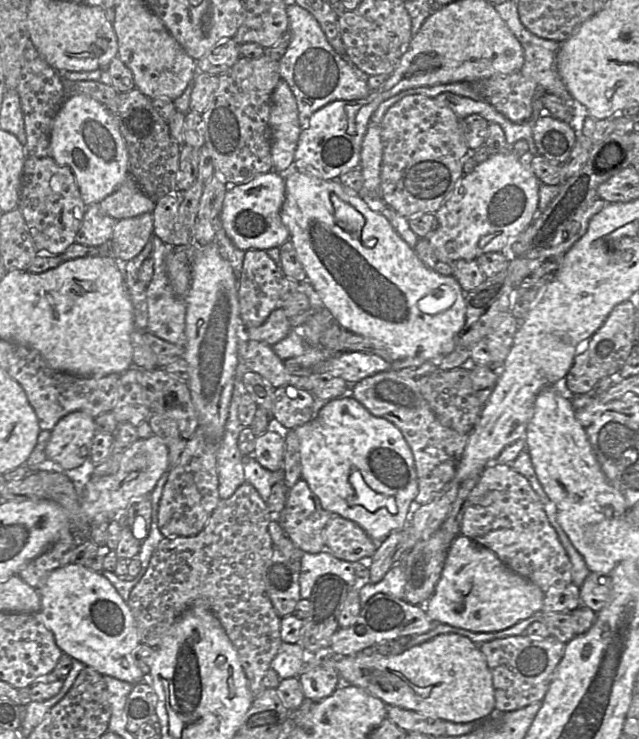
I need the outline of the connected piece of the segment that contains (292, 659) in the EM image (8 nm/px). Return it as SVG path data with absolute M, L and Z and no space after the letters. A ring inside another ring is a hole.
M282 642L270 666L276 671L281 681L299 677L306 663L308 663L308 654L301 644Z

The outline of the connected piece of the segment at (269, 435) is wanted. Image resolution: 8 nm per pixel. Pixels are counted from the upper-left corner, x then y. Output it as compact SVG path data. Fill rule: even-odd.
M281 428L281 434L267 430L255 438L253 456L261 466L271 472L284 470L285 438L288 430Z

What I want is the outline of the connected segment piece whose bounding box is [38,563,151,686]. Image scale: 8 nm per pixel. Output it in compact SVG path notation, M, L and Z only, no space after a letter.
M69 563L53 570L38 592L40 614L63 653L101 675L133 685L145 682L151 686L150 673L144 676L135 661L135 650L141 643L136 621L108 579L82 565Z

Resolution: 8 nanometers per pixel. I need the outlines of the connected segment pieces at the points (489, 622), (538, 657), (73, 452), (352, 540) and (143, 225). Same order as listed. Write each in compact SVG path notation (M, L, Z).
M460 533L450 545L440 580L424 609L435 622L489 633L538 614L544 597L539 586L511 570L490 549Z
M525 634L487 641L478 646L492 674L497 713L515 711L541 702L565 648L565 644L552 635L547 638L533 638Z
M73 412L59 420L46 446L47 458L58 463L64 472L80 467L90 459L95 419L85 412Z
M333 516L329 520L322 537L324 552L352 563L369 560L377 547L377 542L357 523L341 516Z
M152 212L118 220L109 242L113 257L119 262L134 258L143 250L152 235Z

